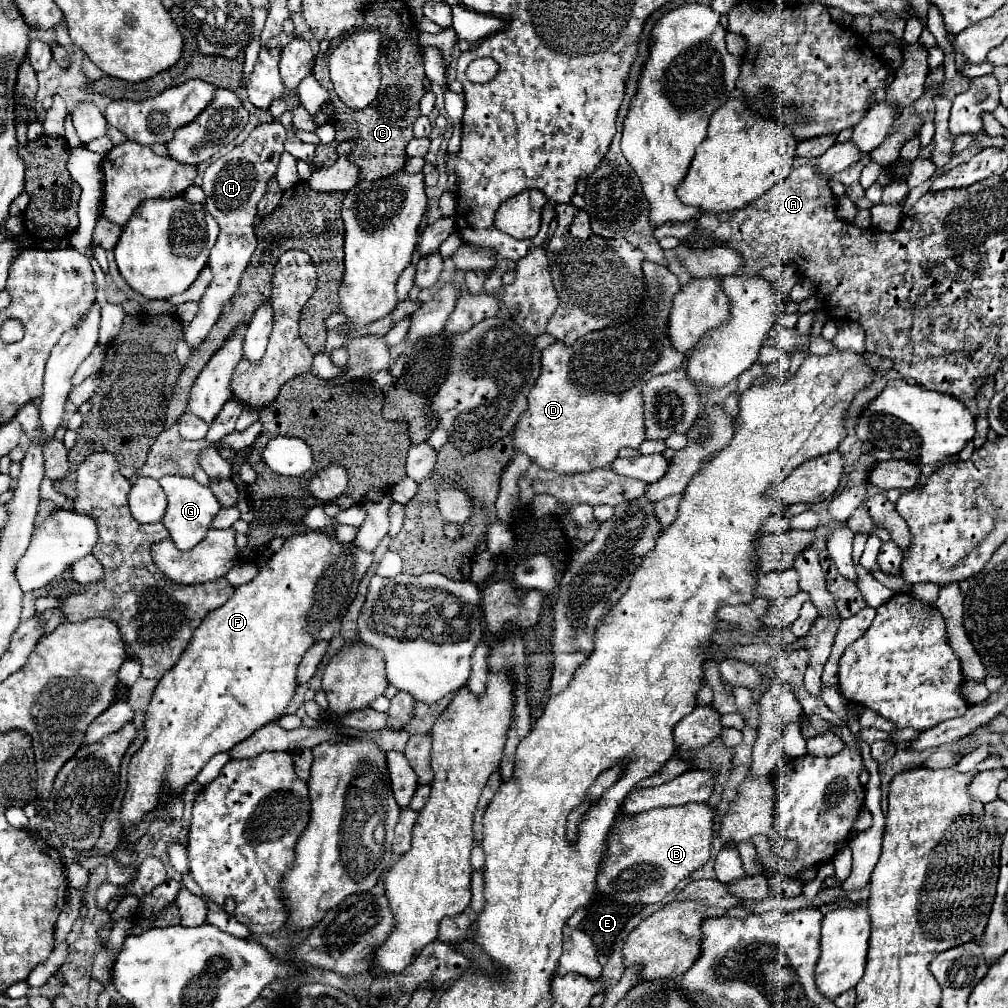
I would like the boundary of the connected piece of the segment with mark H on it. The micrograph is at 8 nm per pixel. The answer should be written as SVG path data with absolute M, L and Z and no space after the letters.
M279 121L261 123L249 133L249 137L241 145L237 145L233 151L213 161L203 175L201 189L207 195L203 205L219 223L219 237L209 255L209 269L213 273L213 281L209 283L199 301L199 311L195 319L185 327L185 343L189 345L191 351L199 349L203 341L209 337L215 321L221 317L225 303L237 291L239 279L257 247L259 241L255 235L257 203L265 197L267 185L277 173L279 157L285 151L285 141L287 131Z

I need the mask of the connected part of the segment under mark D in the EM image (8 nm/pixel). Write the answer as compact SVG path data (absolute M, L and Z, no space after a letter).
M649 261L643 263L643 273L647 295L635 319L611 329L601 329L599 333L589 333L573 347L553 343L541 353L541 375L529 391L529 409L519 417L513 429L515 451L529 455L541 469L555 469L557 473L607 469L617 459L621 447L637 449L645 441L641 389L651 377L679 369L685 355L675 353L675 349L667 345L667 317L673 297L681 289L679 279L667 267Z

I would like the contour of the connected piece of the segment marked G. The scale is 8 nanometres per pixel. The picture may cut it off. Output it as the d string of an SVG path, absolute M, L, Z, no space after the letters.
M169 475L169 477L161 477L159 479L163 491L167 493L167 513L163 517L163 525L169 531L173 543L181 549L181 551L189 551L193 549L207 533L209 523L213 521L213 517L217 515L217 511L221 509L219 501L215 499L215 495L211 493L209 487L199 485L193 477L179 477L179 475Z

